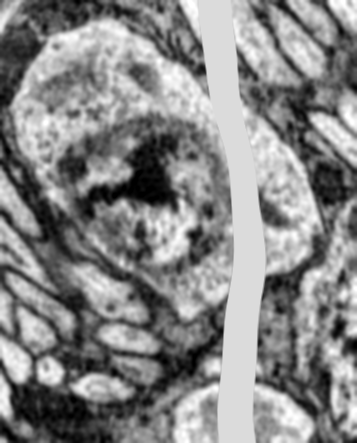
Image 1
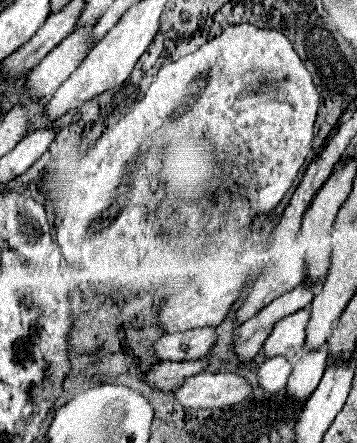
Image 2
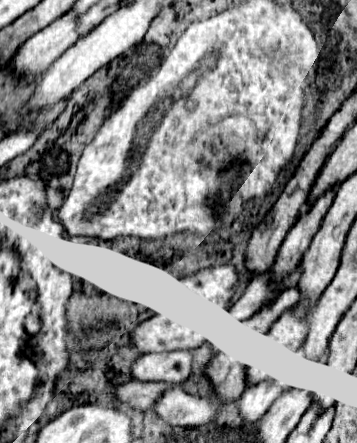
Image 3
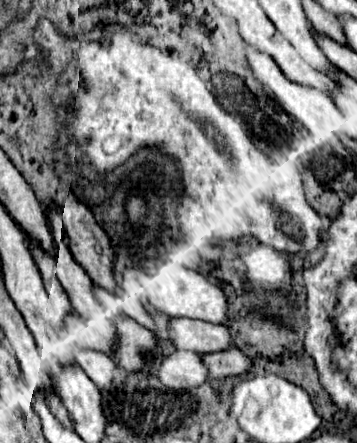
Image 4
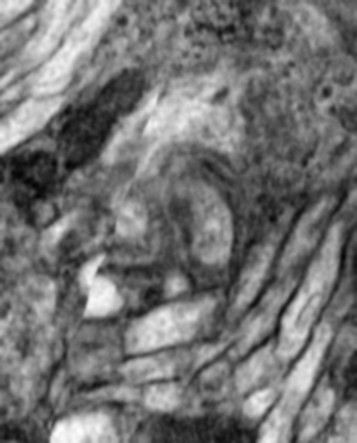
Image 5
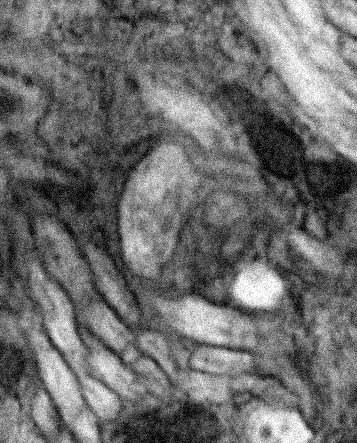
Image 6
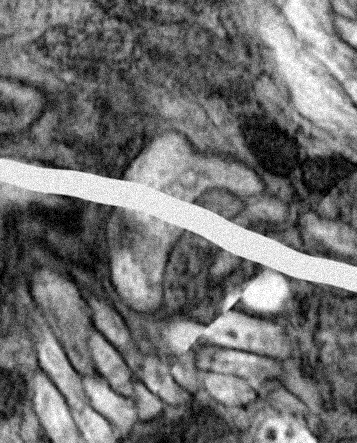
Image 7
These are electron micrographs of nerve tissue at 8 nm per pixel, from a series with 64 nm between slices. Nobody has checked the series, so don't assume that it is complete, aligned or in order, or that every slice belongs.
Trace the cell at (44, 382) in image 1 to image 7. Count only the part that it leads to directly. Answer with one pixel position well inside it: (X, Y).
(99, 434)

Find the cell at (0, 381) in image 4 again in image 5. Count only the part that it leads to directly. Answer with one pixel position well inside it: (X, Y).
(314, 417)

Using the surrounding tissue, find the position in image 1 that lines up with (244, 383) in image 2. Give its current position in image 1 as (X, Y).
(85, 383)

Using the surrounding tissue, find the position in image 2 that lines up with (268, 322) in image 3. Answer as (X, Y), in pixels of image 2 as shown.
(261, 330)

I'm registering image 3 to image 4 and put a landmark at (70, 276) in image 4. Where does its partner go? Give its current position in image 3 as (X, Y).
(280, 279)

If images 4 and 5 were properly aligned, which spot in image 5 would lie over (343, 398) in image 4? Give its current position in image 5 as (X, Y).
(25, 405)

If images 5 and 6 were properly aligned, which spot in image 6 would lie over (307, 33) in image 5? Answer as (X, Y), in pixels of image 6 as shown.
(46, 22)

